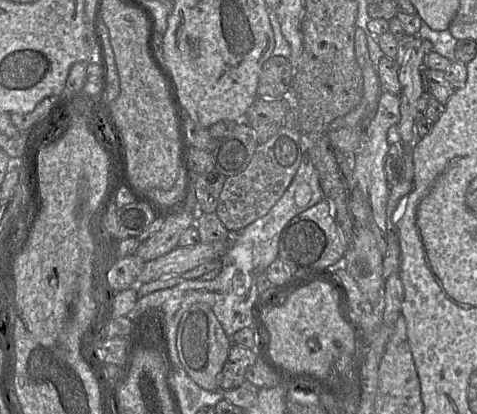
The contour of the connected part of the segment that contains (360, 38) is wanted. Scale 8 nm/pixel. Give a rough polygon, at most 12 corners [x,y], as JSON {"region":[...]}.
{"region":[[355,29],[355,58],[363,96],[354,110],[334,119],[334,151],[355,154],[377,112],[382,92],[366,34]]}

